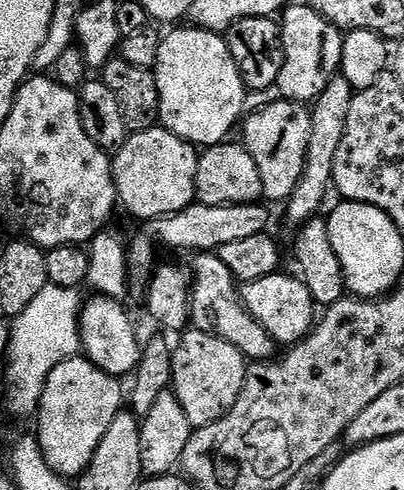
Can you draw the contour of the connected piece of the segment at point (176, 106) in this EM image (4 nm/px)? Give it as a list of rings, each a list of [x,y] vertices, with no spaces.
[[[175,27],[171,34],[166,38],[165,36],[159,42],[159,50],[157,51],[157,63],[153,70],[155,78],[157,79],[157,91],[159,92],[159,121],[162,128],[167,129],[173,135],[177,135],[183,141],[189,142],[190,145],[196,147],[210,147],[213,145],[222,145],[228,138],[226,137],[233,125],[238,126],[241,118],[244,116],[245,108],[243,109],[243,100],[249,97],[248,90],[243,87],[243,80],[237,71],[237,63],[233,63],[233,55],[229,55],[229,47],[226,40],[220,34],[210,33],[207,30],[197,30],[193,27],[186,27],[187,29],[179,29],[183,27]]]

